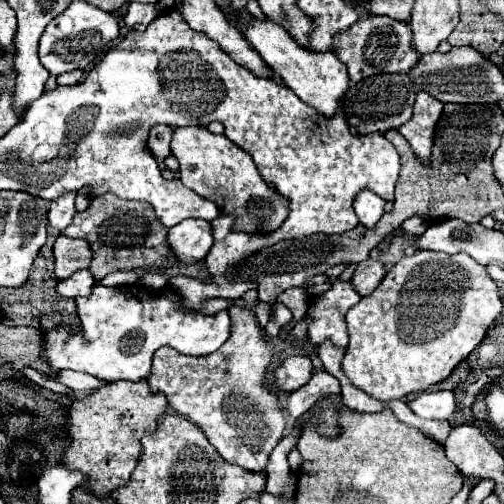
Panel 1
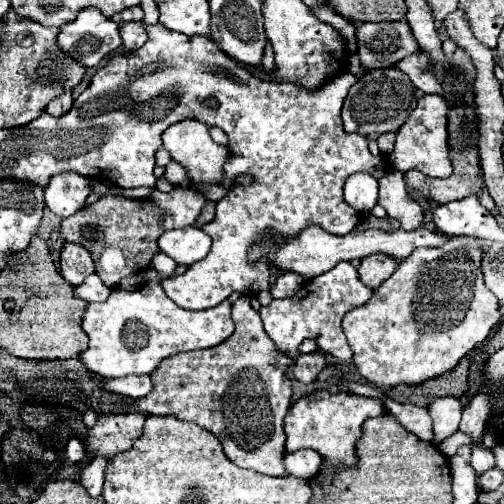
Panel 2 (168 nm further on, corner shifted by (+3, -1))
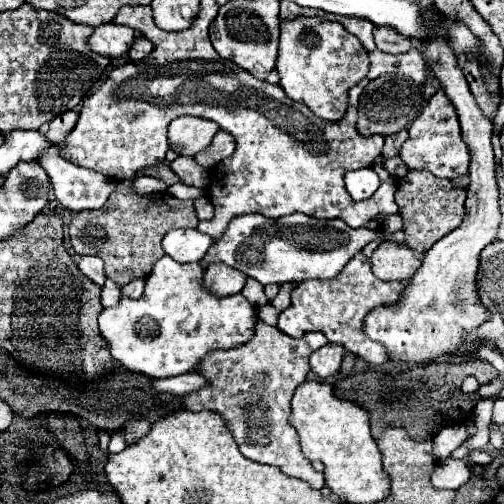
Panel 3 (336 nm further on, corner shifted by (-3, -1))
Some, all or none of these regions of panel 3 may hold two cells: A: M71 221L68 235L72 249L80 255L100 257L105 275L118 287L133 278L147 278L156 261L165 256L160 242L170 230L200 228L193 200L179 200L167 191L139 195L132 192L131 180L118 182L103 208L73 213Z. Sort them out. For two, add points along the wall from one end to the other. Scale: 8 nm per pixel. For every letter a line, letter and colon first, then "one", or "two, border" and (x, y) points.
A: one

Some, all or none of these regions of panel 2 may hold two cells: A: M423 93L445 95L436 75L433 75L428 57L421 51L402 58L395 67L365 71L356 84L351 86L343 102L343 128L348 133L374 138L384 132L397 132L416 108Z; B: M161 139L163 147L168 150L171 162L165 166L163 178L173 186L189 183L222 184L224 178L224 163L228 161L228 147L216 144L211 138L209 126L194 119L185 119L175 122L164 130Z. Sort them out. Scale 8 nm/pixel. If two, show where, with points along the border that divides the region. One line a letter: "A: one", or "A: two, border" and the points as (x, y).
A: two, border (395, 67), (404, 72), (422, 93)
B: two, border (172, 160), (178, 161), (185, 168), (190, 182)

